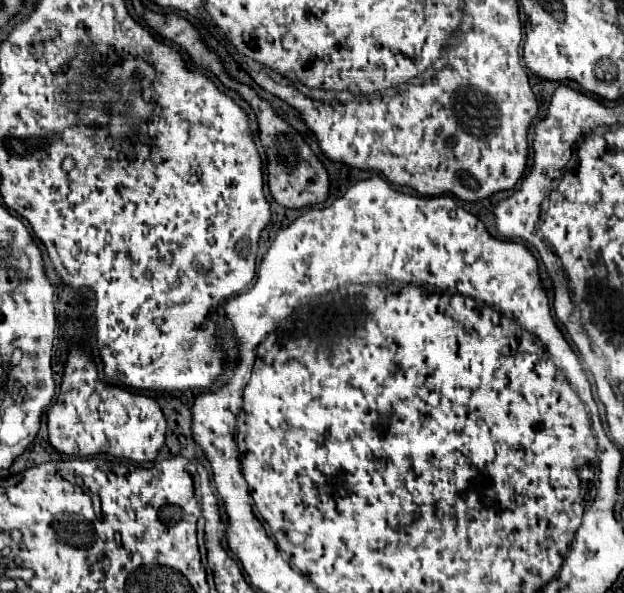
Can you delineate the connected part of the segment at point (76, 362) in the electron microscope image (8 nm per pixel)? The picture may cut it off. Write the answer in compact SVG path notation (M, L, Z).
M70 347L60 385L60 395L54 405L48 407L48 441L62 455L92 457L108 453L136 463L146 463L154 461L166 443L166 419L162 415L160 405L152 397L128 391L126 387L112 387L110 383L104 383L104 379L100 379L98 375L98 367L94 363L90 347Z

